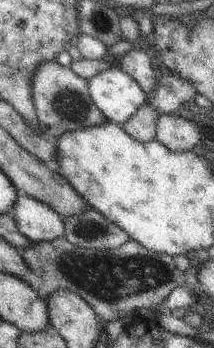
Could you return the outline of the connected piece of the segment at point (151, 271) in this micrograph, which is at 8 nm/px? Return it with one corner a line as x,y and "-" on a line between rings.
63,234
51,242
32,243
29,248
19,248
18,251
32,274
34,287
41,298
46,299
59,288
71,290
96,310
100,321
117,319
119,314
123,314
128,319
135,310
157,308
167,300
177,286
185,285
185,273
177,268
174,257
145,248
133,239
129,239
119,248
97,250
71,244

